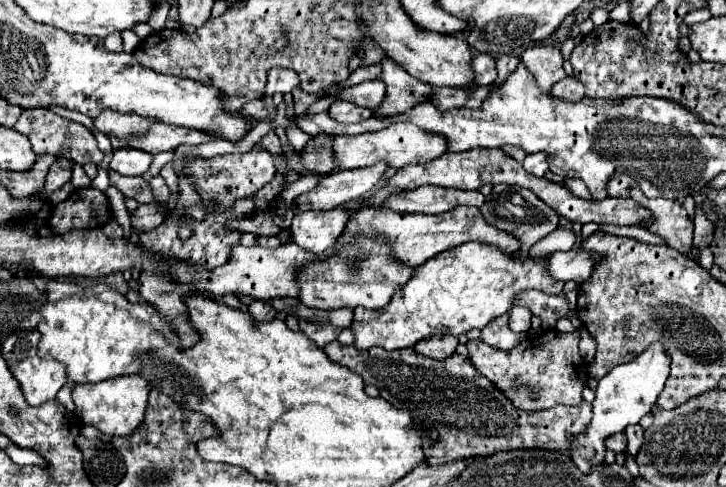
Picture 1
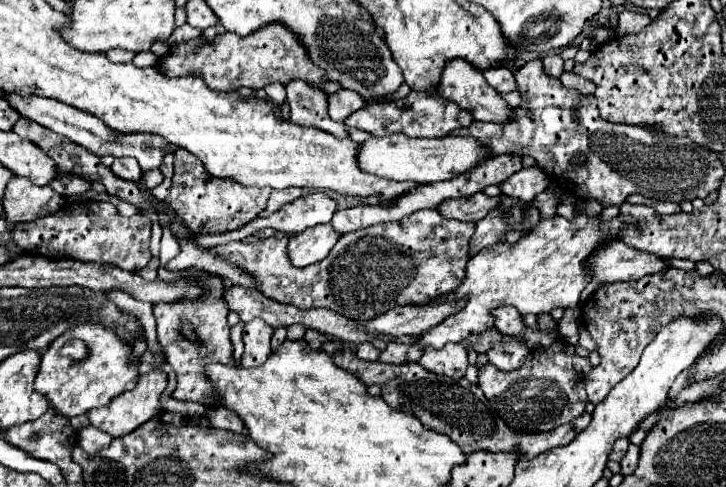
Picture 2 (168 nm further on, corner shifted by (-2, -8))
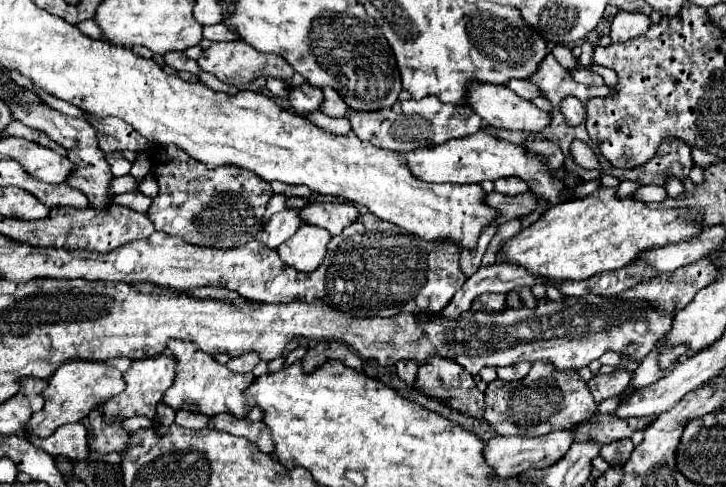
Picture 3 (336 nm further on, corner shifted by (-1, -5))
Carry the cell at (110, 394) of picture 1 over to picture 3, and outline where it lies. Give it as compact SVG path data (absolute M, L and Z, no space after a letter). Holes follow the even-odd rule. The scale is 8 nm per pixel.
M159 354L159 356L153 356L153 358L143 358L141 362L133 360L133 366L125 372L129 376L125 376L125 382L127 382L127 388L117 394L117 398L109 398L109 402L103 402L99 406L99 412L103 416L103 420L107 424L113 424L117 420L127 420L127 418L133 418L133 416L147 416L147 418L155 418L157 412L155 412L155 406L157 402L163 398L165 390L173 384L173 378L175 378L175 358L167 356L167 354Z

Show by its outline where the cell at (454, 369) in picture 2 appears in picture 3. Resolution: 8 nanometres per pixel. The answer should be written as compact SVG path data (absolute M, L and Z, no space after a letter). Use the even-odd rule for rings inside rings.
M435 354L419 364L415 388L429 396L449 398L449 406L469 418L483 418L485 396L477 390L473 376L449 358Z

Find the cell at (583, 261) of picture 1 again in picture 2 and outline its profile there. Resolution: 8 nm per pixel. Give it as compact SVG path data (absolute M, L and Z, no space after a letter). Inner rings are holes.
M614 241L610 245L604 245L588 261L590 261L588 267L592 271L592 279L584 291L586 299L594 295L594 291L602 283L638 281L644 275L662 273L670 269L670 265L662 257L628 247L624 245L624 241Z

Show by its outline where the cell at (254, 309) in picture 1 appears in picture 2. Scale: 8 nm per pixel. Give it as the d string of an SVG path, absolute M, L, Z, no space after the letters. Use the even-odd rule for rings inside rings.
M252 319L250 323L244 325L242 339L244 339L244 355L240 359L240 365L250 369L262 365L268 355L270 355L270 339L272 339L274 329L266 325L262 319Z

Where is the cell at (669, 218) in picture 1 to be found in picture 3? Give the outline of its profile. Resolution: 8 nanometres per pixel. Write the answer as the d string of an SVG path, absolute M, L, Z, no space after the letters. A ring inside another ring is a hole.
M641 186L635 192L635 200L637 198L641 202L647 202L647 200L665 200L667 198L667 192L665 192L663 186Z

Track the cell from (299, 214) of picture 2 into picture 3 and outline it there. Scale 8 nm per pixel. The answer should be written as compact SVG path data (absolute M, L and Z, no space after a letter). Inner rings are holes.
M287 208L279 214L273 214L265 226L265 230L261 232L261 242L265 242L269 248L277 248L279 244L283 244L285 240L289 240L299 226L303 226L303 218L301 218L301 210L299 208Z

